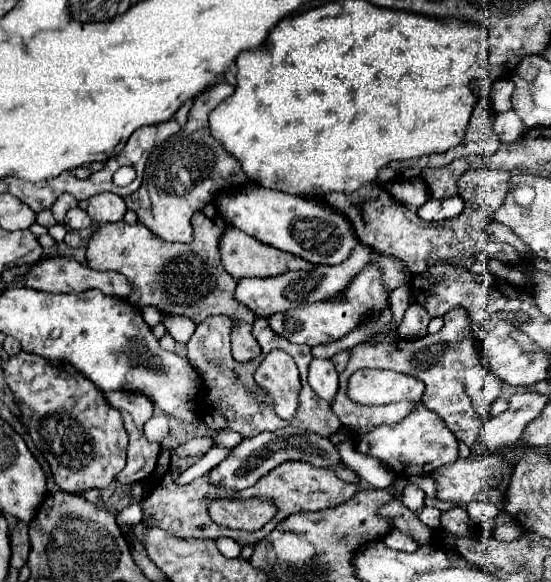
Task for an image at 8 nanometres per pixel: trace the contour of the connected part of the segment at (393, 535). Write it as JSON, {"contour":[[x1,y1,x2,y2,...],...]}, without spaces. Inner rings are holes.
{"contour":[[397,528,389,530,389,532,385,534,383,542,385,542,391,550,401,550,401,552,413,552,413,550,417,550,417,546,419,546,413,536,409,536,409,534,405,534,405,532,397,530]]}

